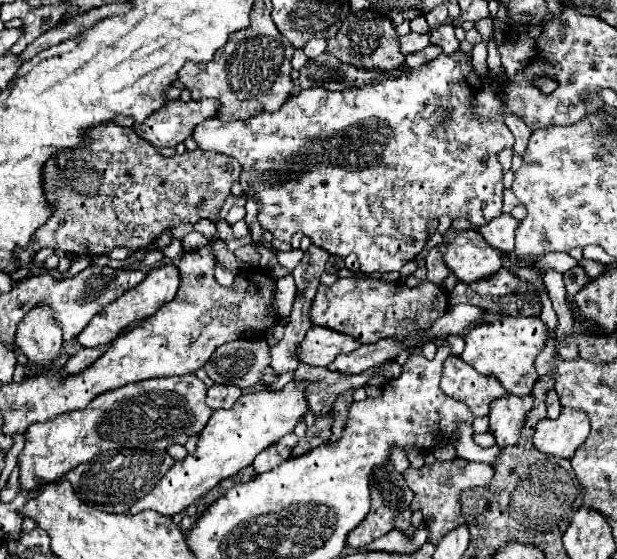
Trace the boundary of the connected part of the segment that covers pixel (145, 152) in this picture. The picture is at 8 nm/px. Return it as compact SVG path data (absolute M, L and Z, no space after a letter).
M107 123L95 127L91 133L91 143L79 149L59 151L57 157L51 157L43 171L43 189L49 199L49 205L55 207L53 215L43 227L39 227L29 243L29 249L17 249L17 263L25 267L29 257L43 247L61 249L63 253L77 253L87 257L107 255L115 247L127 247L131 251L145 249L157 241L163 231L177 227L179 223L197 223L199 219L217 221L219 211L229 197L231 185L239 179L241 167L233 157L215 153L215 151L185 151L183 155L163 157L159 149L143 141L133 129Z

